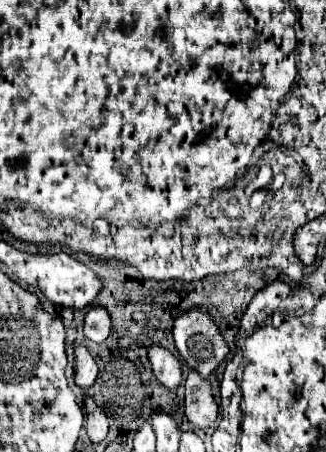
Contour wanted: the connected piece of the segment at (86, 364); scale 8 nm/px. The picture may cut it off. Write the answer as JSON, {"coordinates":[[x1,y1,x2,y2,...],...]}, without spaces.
{"coordinates":[[79,345,75,349,73,371,75,371,75,385,81,387,81,389,89,389,95,383,95,379,97,379,95,359,89,355,89,351,83,345]]}

